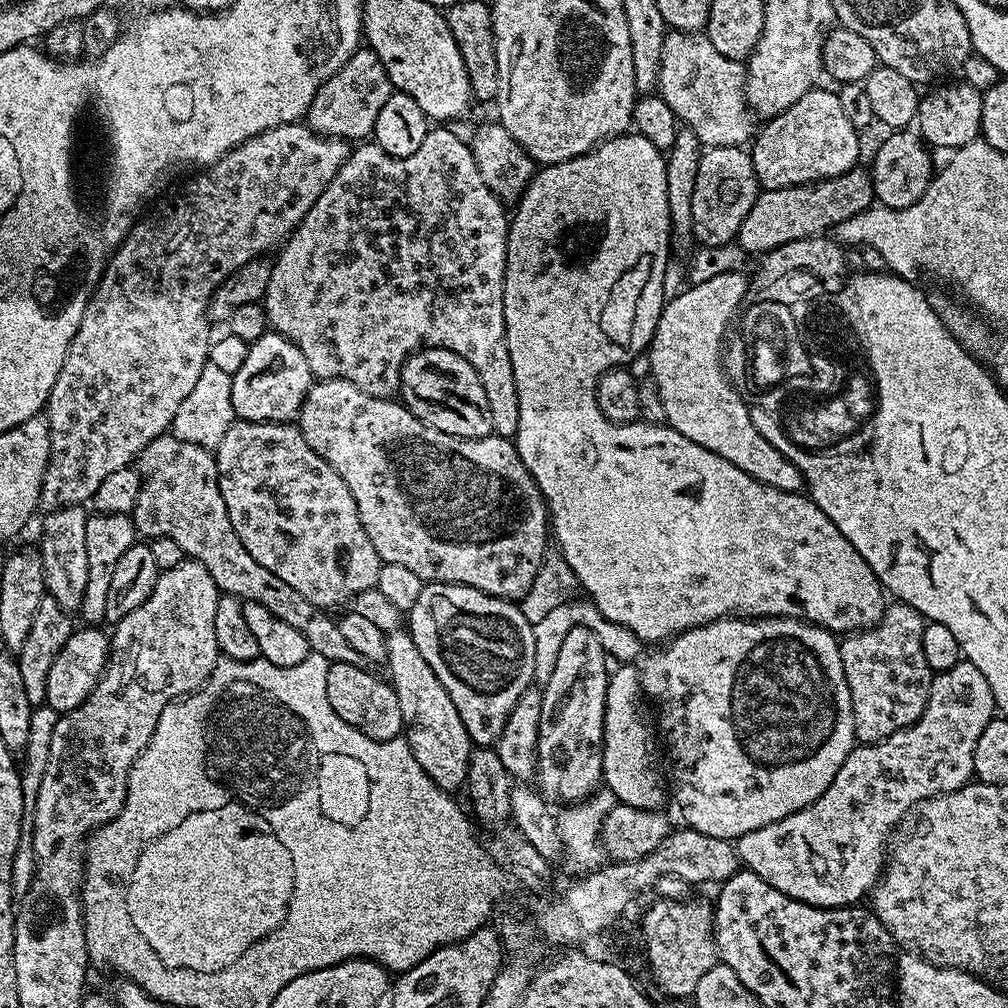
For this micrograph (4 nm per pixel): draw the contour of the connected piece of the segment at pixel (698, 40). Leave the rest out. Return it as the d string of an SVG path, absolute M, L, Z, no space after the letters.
M672 30L664 37L658 94L666 102L666 106L674 110L677 121L683 127L694 130L705 149L722 146L739 148L753 139L758 124L755 124L757 121L748 107L747 100L744 99L745 75L745 65L739 60L726 58L726 54L718 54L718 50L714 50L714 46L708 41L707 35Z

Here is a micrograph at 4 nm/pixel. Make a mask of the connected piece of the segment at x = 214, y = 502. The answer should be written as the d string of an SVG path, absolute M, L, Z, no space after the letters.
M165 434L154 438L141 450L138 471L142 483L138 502L130 515L141 537L174 538L187 559L206 566L221 593L236 596L241 602L258 602L258 606L266 606L270 614L306 634L309 649L322 654L331 663L365 667L362 654L346 646L339 623L331 620L325 609L302 598L294 586L282 582L278 574L270 574L266 566L258 566L258 562L246 554L246 546L238 542L238 534L234 534L234 526L230 526L230 514L226 514L226 502L222 502L222 490L218 486L216 458L209 449Z

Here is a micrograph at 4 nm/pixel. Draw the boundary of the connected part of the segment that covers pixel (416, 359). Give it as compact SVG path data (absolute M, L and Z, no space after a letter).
M422 348L410 356L400 372L399 395L404 407L422 423L434 430L442 430L442 434L471 440L493 435L490 398L486 398L486 390L474 366L448 348Z

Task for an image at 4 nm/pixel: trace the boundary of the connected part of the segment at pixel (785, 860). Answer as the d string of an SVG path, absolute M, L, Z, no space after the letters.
M961 659L954 666L937 671L932 677L926 710L922 714L922 718L918 718L918 722L914 722L908 728L898 730L890 738L881 740L879 744L860 744L853 747L852 753L846 758L846 762L842 762L838 774L834 774L834 782L830 782L827 790L813 804L806 806L802 810L798 810L794 814L790 814L786 818L782 818L778 822L770 822L770 826L762 826L758 830L750 830L750 834L739 836L734 842L734 847L741 865L747 871L758 874L758 878L762 878L762 882L770 882L770 886L774 886L774 890L782 890L782 894L786 894L795 900L812 904L816 908L842 908L859 905L863 901L860 899L863 896L865 899L871 893L872 889L876 886L877 880L880 879L883 873L886 863L886 845L889 843L888 835L891 834L892 827L911 808L913 811L924 800L929 800L931 796L941 796L947 792L958 790L963 784L969 783L973 779L974 746L978 746L978 738L982 735L982 730L986 730L986 726L993 720L995 712L996 703L994 702L994 694L990 690L989 684L987 684L986 678L982 678L978 666L974 666L969 660Z

